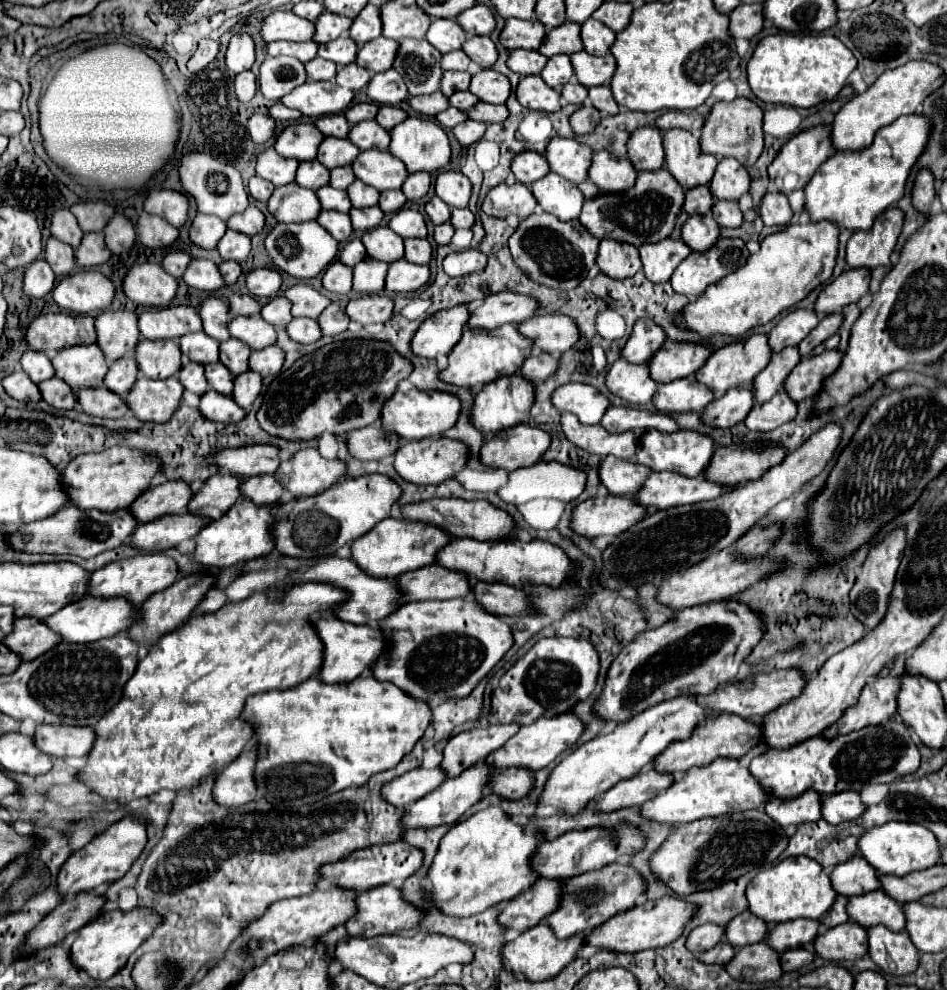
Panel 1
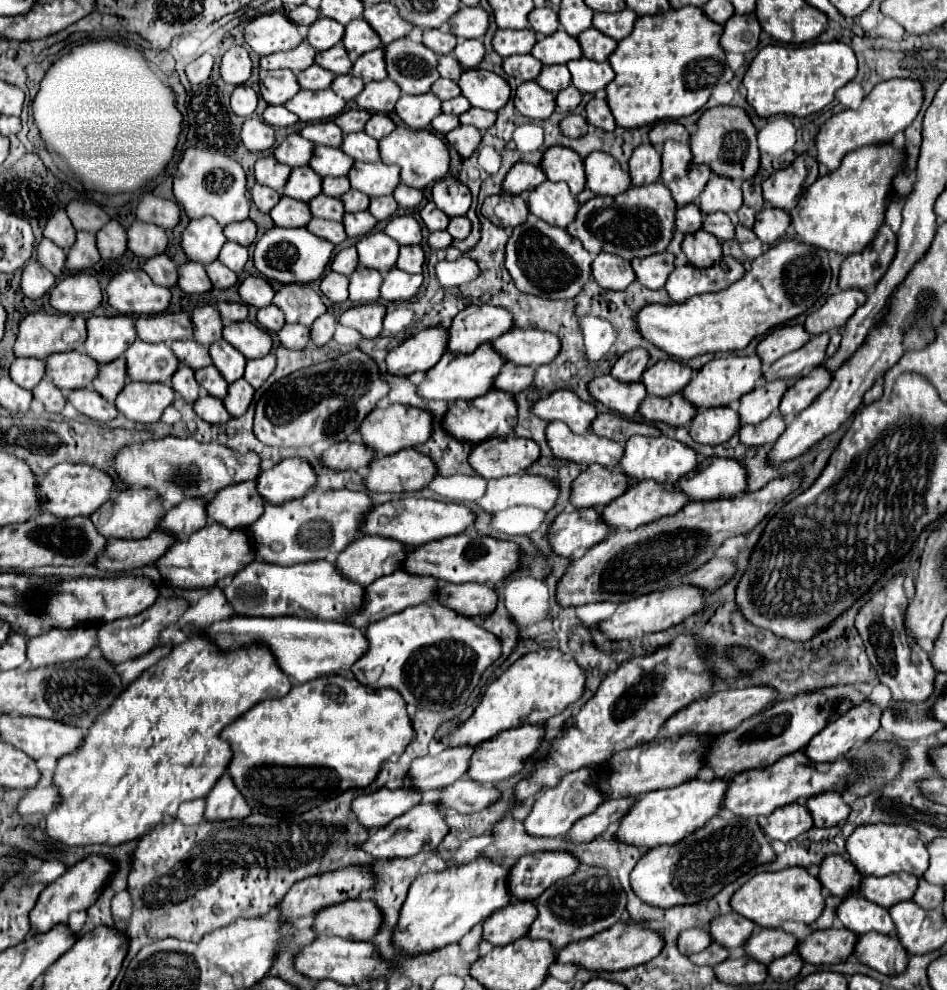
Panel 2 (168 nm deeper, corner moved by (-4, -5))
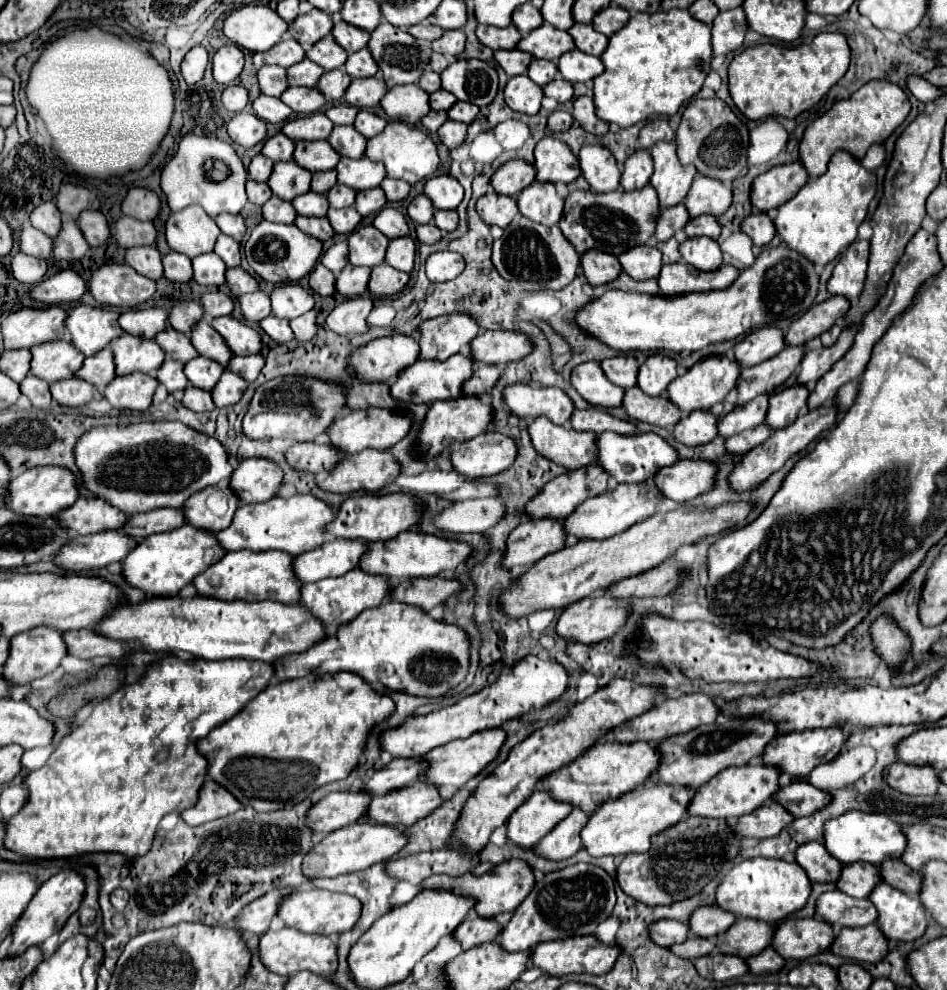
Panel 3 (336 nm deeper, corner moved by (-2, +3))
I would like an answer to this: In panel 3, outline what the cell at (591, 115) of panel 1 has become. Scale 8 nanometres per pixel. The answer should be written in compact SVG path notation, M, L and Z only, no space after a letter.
M557 110L557 112L553 112L551 116L549 116L549 130L553 130L553 132L561 132L561 130L569 130L571 128L571 124L573 124L575 120L573 120L573 116L569 114L569 112L561 112L561 110Z

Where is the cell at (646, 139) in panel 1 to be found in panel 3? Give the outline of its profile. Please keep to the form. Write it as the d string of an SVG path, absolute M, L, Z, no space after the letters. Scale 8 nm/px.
M641 148L625 160L623 174L621 174L621 186L623 190L637 190L637 188L647 186L651 176L653 176L653 158L649 150Z

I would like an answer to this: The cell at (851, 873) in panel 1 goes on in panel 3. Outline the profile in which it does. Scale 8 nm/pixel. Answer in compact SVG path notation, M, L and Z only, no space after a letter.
M807 842L795 852L795 860L805 868L811 882L831 882L835 884L841 878L843 864L833 858L821 842Z

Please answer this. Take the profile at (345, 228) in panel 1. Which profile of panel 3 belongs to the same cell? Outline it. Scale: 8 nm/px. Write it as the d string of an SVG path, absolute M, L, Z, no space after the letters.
M297 216L297 218L295 218L295 226L299 226L301 230L305 230L307 234L311 234L311 236L319 238L321 242L329 240L329 238L335 234L335 230L333 230L333 226L331 226L331 222L329 222L327 218Z

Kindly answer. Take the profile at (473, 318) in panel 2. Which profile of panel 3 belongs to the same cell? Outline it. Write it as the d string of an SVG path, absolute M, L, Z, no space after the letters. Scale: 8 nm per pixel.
M445 314L431 320L425 320L421 326L419 348L425 360L447 360L467 346L479 332L479 322L469 314Z

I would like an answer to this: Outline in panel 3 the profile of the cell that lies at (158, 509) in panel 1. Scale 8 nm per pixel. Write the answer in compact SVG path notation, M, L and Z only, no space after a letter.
M79 498L69 510L55 514L59 522L77 534L95 534L103 530L121 530L127 514L109 504L105 498Z

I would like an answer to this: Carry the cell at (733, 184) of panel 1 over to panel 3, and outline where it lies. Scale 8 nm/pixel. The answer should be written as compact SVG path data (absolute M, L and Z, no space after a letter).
M697 174L697 178L691 184L691 190L685 198L685 206L691 214L691 218L701 214L713 214L721 216L731 206L731 188L715 178Z

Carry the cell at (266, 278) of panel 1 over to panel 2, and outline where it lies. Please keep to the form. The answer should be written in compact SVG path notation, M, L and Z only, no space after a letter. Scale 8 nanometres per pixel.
M247 276L239 284L239 296L241 296L243 304L255 306L255 308L263 308L263 306L271 304L275 292L273 292L271 284L265 278L261 278L261 276Z

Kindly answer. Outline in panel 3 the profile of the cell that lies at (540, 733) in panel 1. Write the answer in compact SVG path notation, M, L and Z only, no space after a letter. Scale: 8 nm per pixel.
M493 728L493 730L477 732L469 738L457 738L445 746L439 746L425 756L425 760L429 760L429 764L431 764L425 776L429 782L433 782L437 786L451 784L455 788L461 788L463 784L467 784L471 778L475 778L481 770L485 770L499 756L499 750L505 744L505 740L507 740L505 730Z

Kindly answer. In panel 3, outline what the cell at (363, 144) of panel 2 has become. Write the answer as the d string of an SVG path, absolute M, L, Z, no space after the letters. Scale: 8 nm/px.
M335 126L333 134L329 136L329 144L347 158L361 158L365 156L365 146L367 140L361 136L353 126Z

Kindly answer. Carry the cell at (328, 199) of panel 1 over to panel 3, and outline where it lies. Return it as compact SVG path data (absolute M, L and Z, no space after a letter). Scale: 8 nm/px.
M307 192L303 196L297 196L293 200L293 206L297 210L297 214L303 216L325 216L329 210L329 202L325 194L315 194L315 192Z

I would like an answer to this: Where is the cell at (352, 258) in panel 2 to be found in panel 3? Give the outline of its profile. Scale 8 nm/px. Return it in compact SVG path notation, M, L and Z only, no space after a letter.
M337 242L337 244L329 246L329 250L323 254L321 264L327 266L333 274L339 274L347 264L347 256L349 256L347 242Z

